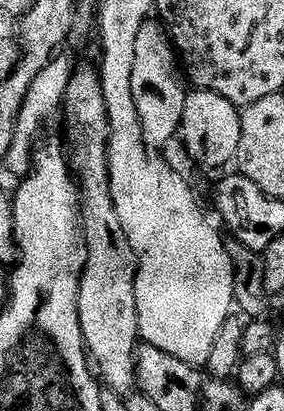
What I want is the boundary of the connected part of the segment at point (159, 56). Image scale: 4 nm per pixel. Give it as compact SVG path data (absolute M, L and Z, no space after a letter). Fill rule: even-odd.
M155 20L146 21L135 42L131 88L140 122L140 133L145 146L149 148L167 145L172 138L178 137L181 128L187 86L179 73L179 62L178 59L176 62L175 56L177 57L177 54L166 27Z

